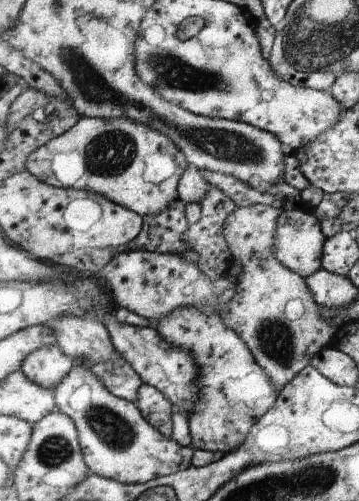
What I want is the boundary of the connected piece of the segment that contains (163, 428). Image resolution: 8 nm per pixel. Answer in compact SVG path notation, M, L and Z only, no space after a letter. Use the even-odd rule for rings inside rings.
M144 383L140 387L137 405L142 411L143 417L153 427L156 427L167 437L173 438L175 407L160 389Z

